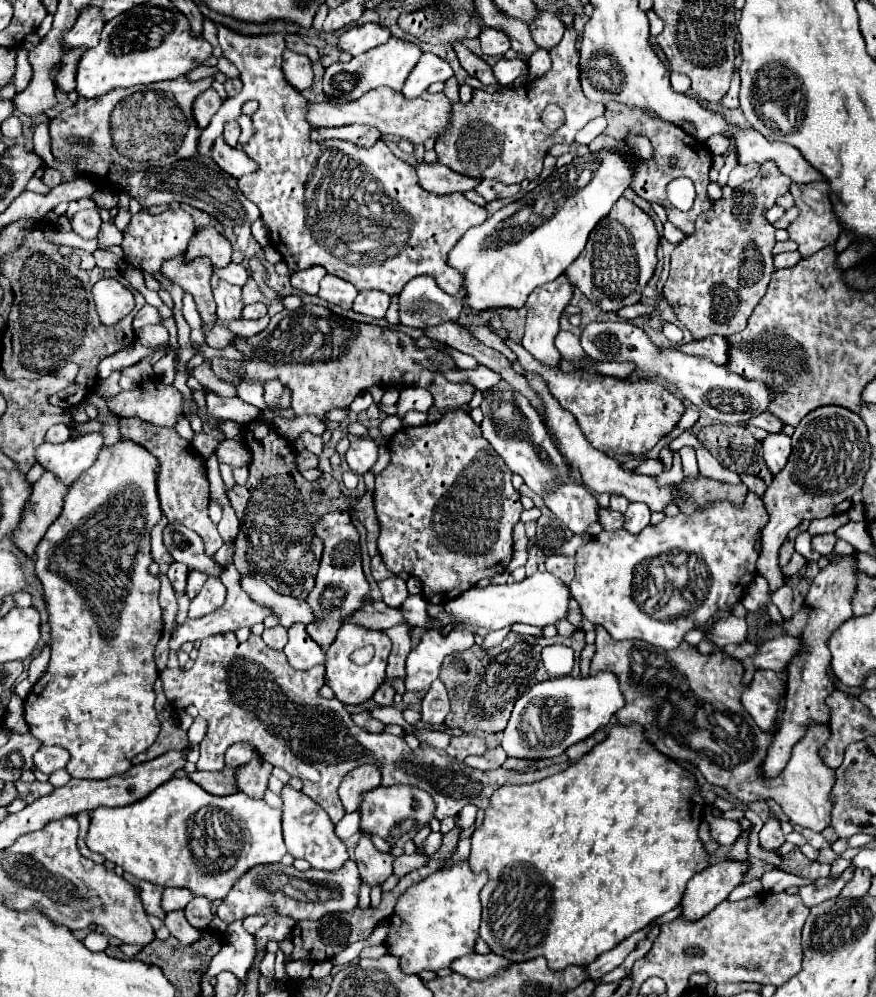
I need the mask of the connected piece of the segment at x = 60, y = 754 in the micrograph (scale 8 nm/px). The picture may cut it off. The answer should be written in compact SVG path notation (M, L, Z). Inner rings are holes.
M40 747L36 753L34 753L34 765L38 771L50 775L58 769L64 769L68 763L68 751L64 751L64 747Z

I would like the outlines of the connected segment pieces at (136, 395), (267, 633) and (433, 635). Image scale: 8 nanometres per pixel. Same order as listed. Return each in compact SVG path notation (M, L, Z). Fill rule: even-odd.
M150 379L132 391L120 391L106 399L106 405L118 417L132 415L172 429L178 415L182 415L182 393L172 385L164 385L160 379Z
M272 627L272 629L264 629L262 639L268 647L272 647L276 651L282 651L288 643L288 633L286 633L284 627Z
M436 629L426 631L426 635L418 643L418 647L410 651L408 661L406 661L406 687L408 687L408 693L404 695L404 703L406 705L418 705L420 703L420 697L416 695L416 691L428 691L430 689L432 681L438 679L438 673L440 673L440 667L442 667L444 657L454 655L454 653L460 653L460 651L466 651L473 644L474 635L468 633L468 631L462 631L462 629L452 629L448 637L442 637L440 631L436 631Z

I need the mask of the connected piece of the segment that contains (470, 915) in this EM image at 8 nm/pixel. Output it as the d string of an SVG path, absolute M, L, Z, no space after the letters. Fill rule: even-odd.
M458 861L428 875L420 883L414 883L398 897L384 945L388 947L388 955L396 955L400 959L404 973L416 975L420 971L442 969L448 967L452 959L474 953L482 911L478 893L486 881L486 871L474 873L466 861Z

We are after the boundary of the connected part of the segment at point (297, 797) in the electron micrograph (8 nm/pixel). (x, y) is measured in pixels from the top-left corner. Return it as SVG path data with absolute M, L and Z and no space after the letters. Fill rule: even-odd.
M284 785L280 797L282 797L282 831L288 853L306 859L314 869L334 871L336 867L342 867L342 863L348 861L348 851L344 843L336 837L334 823L328 819L326 811L322 807L316 807L316 803L312 803L302 791L296 791L288 785Z

